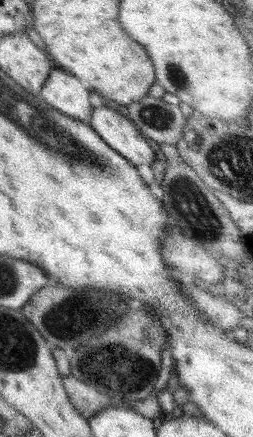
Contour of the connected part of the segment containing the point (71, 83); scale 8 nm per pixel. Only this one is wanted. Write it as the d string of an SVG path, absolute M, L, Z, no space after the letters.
M54 67L39 96L53 110L90 125L93 107L88 86L70 72Z

